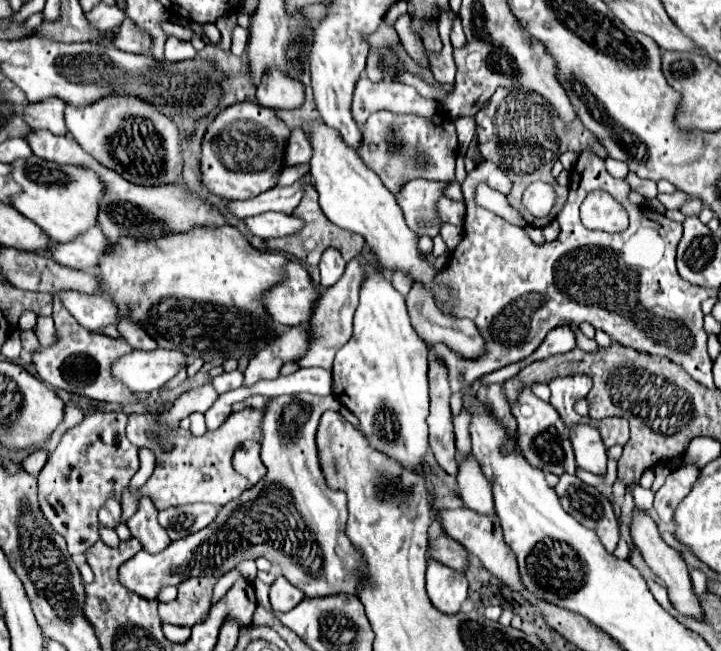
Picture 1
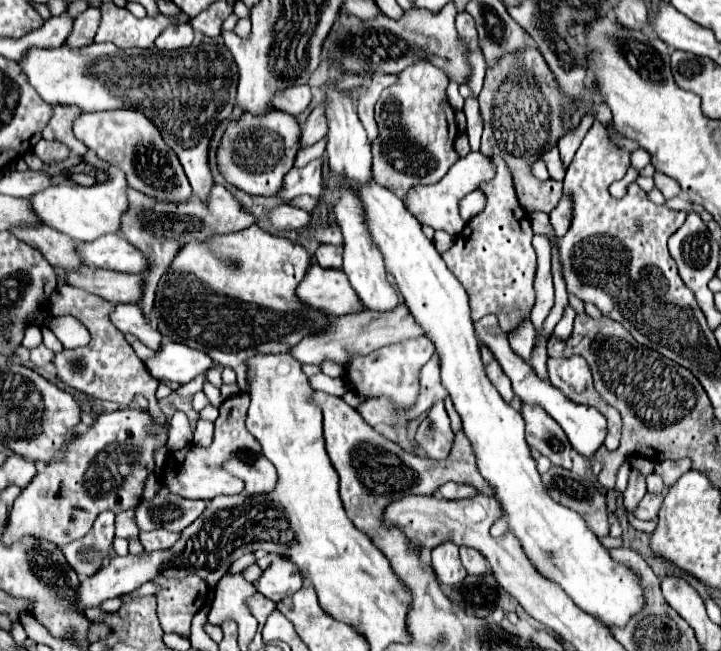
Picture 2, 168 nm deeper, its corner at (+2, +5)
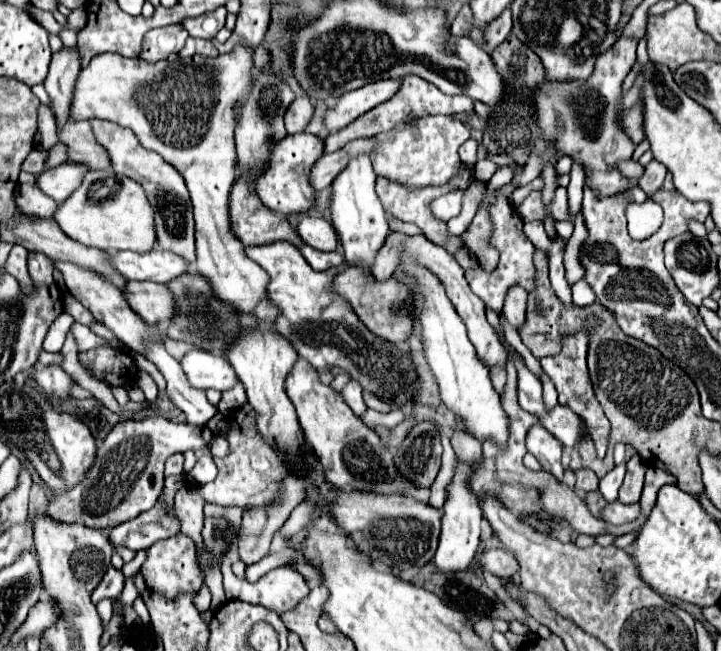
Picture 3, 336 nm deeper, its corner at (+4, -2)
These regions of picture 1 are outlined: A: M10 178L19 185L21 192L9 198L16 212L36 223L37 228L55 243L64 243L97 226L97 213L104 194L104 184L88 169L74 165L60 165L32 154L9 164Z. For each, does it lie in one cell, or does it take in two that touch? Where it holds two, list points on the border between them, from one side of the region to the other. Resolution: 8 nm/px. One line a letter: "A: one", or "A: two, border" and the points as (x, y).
A: one

